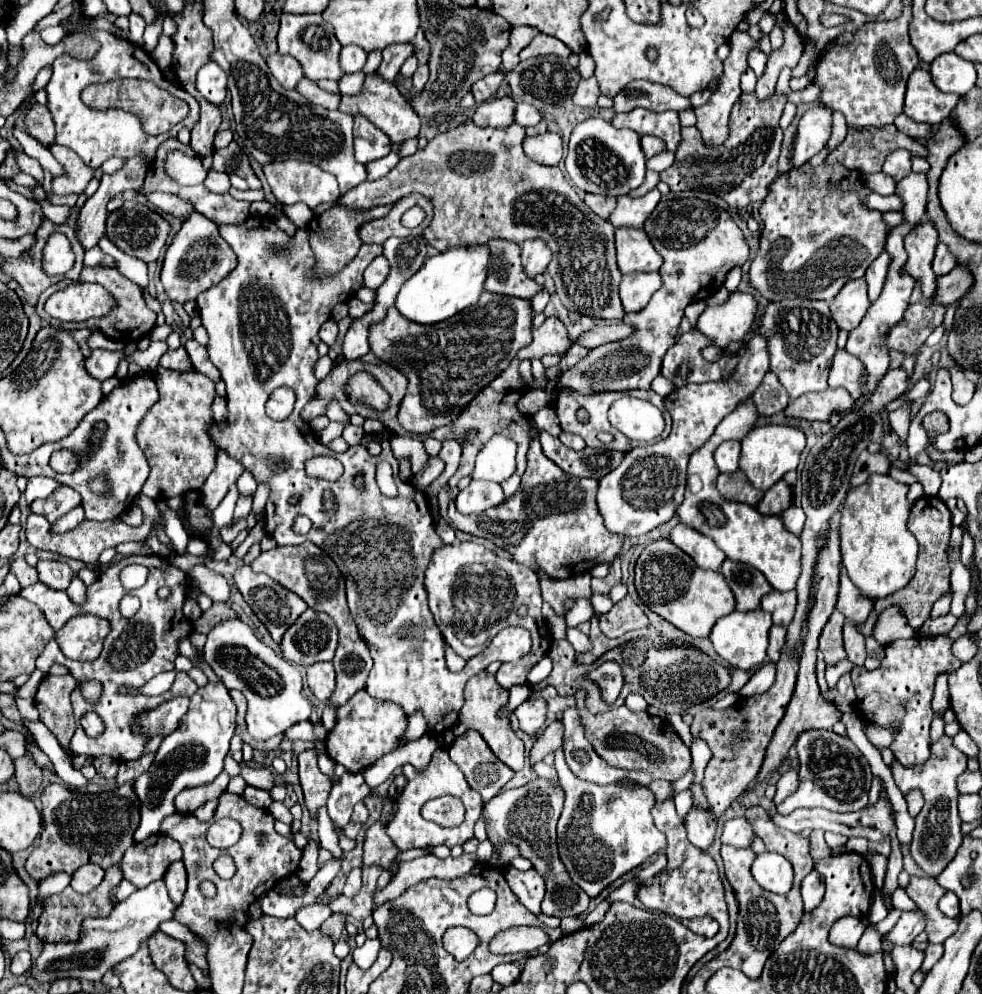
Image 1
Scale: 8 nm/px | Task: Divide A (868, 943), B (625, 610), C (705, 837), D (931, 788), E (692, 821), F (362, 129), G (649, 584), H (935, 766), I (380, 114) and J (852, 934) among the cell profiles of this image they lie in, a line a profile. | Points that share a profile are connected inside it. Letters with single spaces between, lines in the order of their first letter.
A
B
C E
D H
F
G
I
J

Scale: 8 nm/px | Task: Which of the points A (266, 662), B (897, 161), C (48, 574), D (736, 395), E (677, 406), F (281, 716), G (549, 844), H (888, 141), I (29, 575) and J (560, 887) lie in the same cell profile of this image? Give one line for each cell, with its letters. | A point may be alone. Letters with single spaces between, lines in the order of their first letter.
A F
B
C
D E
G J
H
I

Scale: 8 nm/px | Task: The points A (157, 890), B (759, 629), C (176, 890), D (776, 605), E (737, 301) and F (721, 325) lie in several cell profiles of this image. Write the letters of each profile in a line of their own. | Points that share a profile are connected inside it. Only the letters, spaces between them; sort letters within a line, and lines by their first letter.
A
B
C
D
E F

